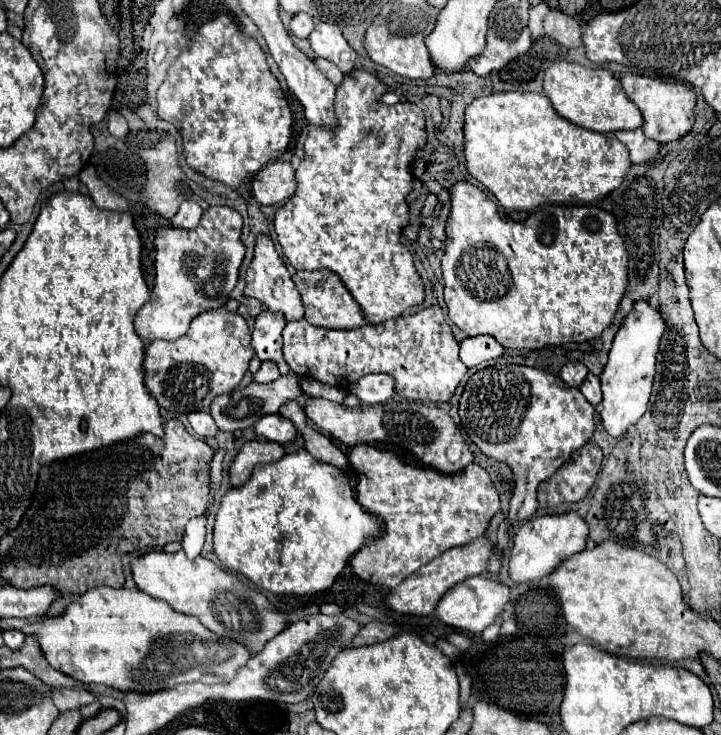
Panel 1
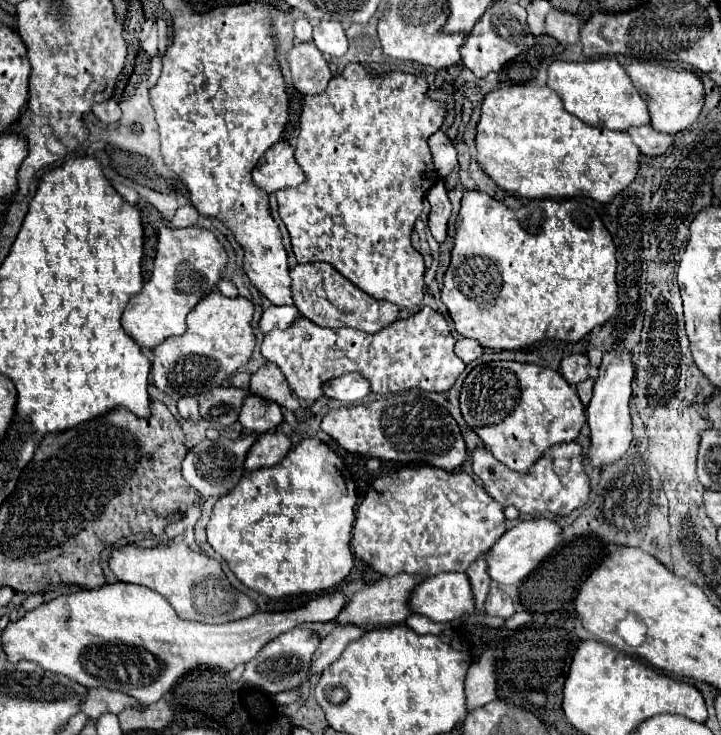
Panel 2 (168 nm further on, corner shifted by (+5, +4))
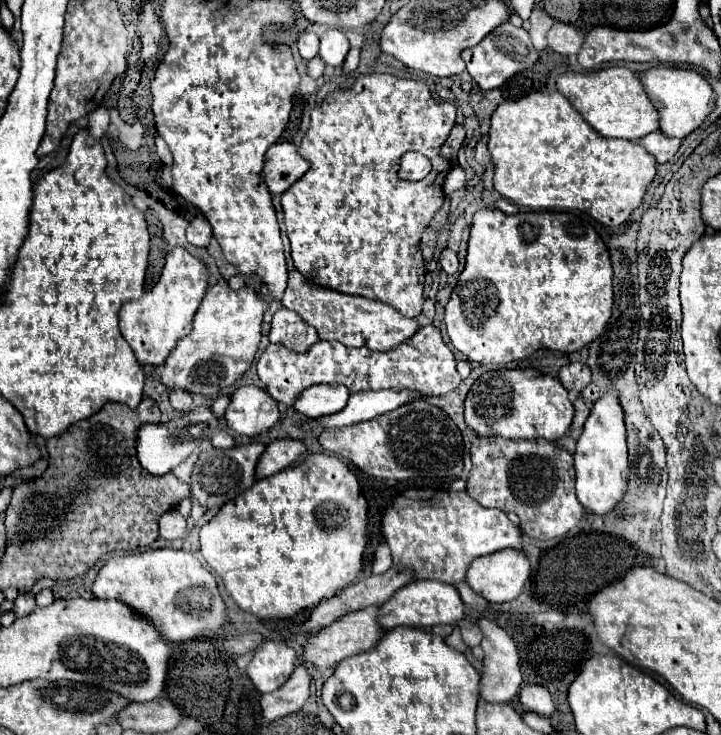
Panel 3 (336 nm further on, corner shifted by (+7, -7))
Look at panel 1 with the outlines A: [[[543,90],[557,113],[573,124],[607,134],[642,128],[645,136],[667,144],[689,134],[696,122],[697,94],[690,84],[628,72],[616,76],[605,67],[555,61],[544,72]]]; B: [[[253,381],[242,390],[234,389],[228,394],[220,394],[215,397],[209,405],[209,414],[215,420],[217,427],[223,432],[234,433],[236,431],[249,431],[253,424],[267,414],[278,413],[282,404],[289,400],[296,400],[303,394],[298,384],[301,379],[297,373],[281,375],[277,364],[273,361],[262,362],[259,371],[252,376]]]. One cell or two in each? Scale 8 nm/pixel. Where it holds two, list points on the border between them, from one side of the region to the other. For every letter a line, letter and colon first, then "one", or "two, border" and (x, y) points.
A: two, border (619, 76), (618, 78), (624, 92), (642, 116), (642, 127)
B: two, border (281, 375), (270, 382), (253, 381)

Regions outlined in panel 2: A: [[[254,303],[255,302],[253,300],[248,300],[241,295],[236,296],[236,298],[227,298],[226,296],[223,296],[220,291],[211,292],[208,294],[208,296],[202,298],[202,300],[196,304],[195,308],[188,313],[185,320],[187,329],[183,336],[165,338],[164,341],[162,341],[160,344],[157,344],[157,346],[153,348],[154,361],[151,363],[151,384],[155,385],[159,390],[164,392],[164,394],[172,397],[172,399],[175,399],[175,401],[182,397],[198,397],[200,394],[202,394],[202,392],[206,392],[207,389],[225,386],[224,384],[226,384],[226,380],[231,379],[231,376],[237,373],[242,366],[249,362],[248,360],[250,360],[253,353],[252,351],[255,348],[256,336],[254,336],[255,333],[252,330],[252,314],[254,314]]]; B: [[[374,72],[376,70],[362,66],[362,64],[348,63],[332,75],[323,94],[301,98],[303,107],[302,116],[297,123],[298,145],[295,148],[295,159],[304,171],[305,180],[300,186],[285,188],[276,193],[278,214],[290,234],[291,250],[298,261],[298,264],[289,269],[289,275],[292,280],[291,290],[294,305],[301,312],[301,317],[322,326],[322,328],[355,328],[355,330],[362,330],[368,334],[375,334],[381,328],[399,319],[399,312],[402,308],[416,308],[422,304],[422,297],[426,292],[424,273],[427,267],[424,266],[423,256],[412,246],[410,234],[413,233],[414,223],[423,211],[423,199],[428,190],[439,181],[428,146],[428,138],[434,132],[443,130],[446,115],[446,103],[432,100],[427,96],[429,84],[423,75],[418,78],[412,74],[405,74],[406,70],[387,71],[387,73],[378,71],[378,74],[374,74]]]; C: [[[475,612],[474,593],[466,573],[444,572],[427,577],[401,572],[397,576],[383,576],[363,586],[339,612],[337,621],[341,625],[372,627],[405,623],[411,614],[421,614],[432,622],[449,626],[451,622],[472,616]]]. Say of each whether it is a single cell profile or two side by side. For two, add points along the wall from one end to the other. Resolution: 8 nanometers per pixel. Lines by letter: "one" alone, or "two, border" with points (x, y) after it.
A: one
B: two, border (298, 263), (318, 260), (330, 263), (365, 293), (376, 299), (390, 301), (400, 309)
C: two, border (427, 577), (413, 590), (409, 597), (409, 608), (413, 613)

